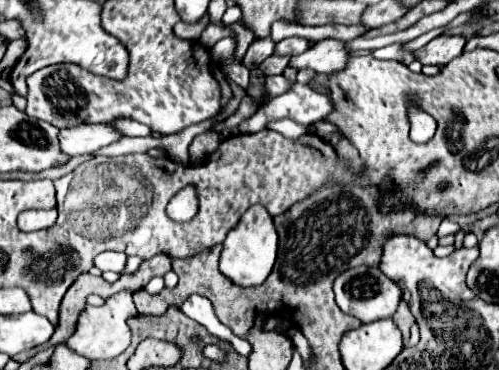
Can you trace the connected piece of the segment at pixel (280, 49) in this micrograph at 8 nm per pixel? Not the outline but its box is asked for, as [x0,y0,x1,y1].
[275,37,309,55]

